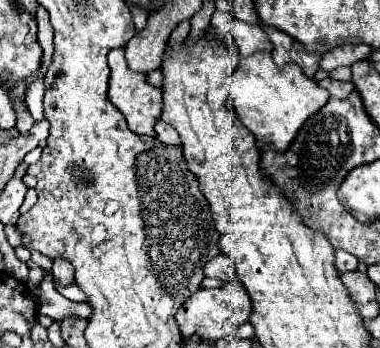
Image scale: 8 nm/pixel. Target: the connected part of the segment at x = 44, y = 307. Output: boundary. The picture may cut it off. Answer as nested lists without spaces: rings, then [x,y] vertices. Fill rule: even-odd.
[[[43,271],[43,281],[39,285],[39,297],[37,297],[37,311],[39,315],[47,315],[51,319],[63,319],[63,317],[89,317],[89,305],[87,303],[75,303],[65,299],[57,289],[53,287],[51,273]]]

